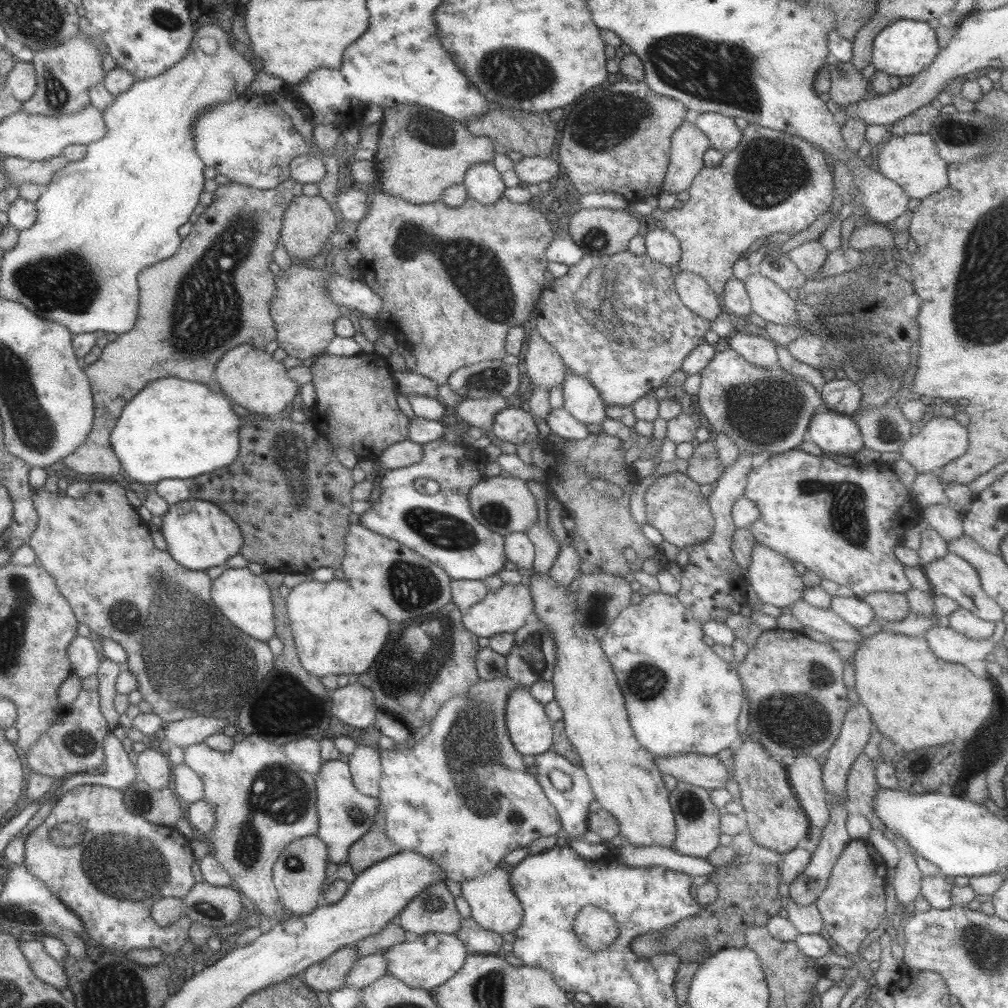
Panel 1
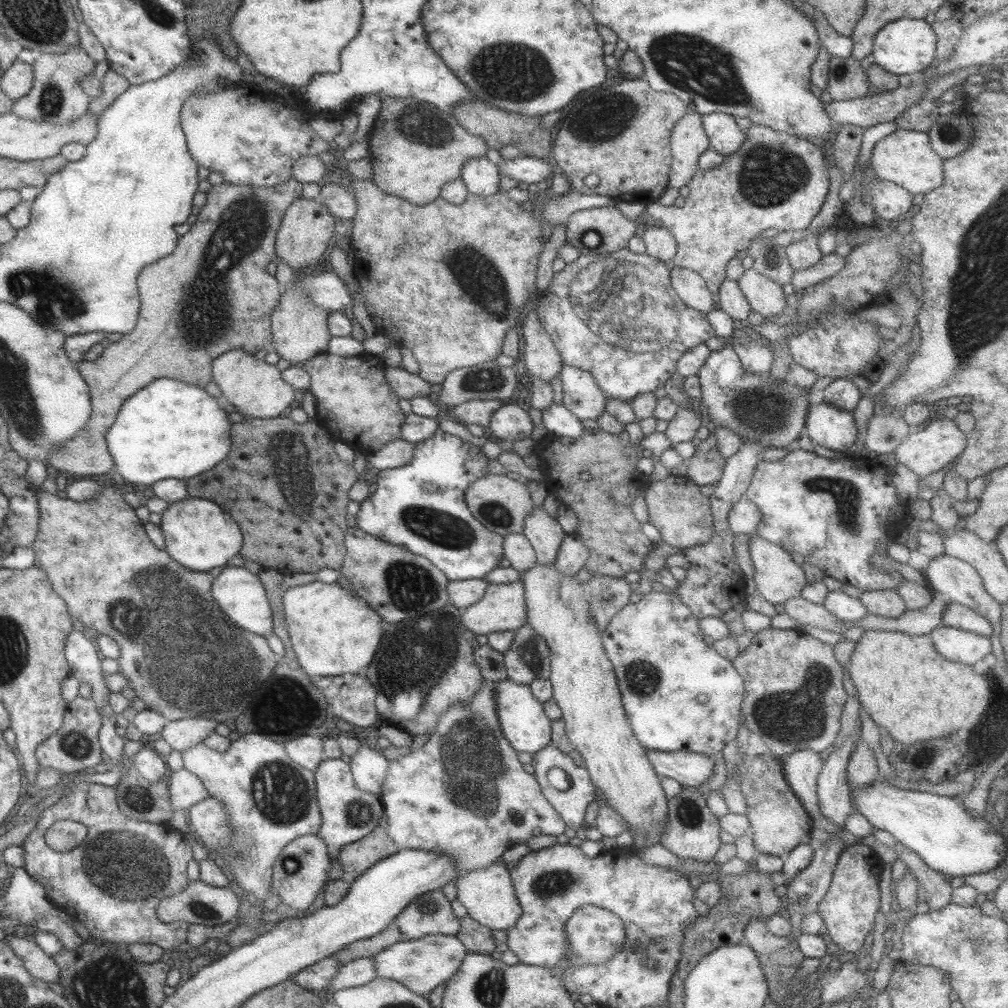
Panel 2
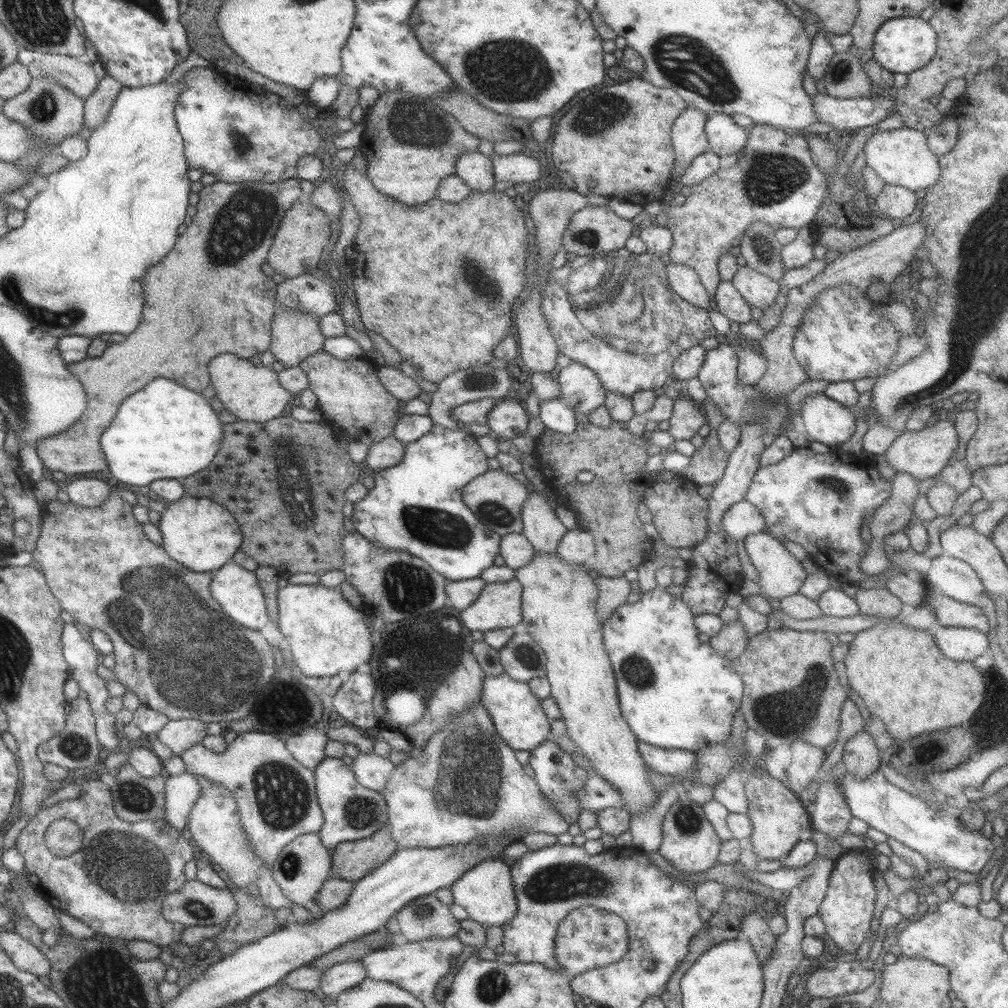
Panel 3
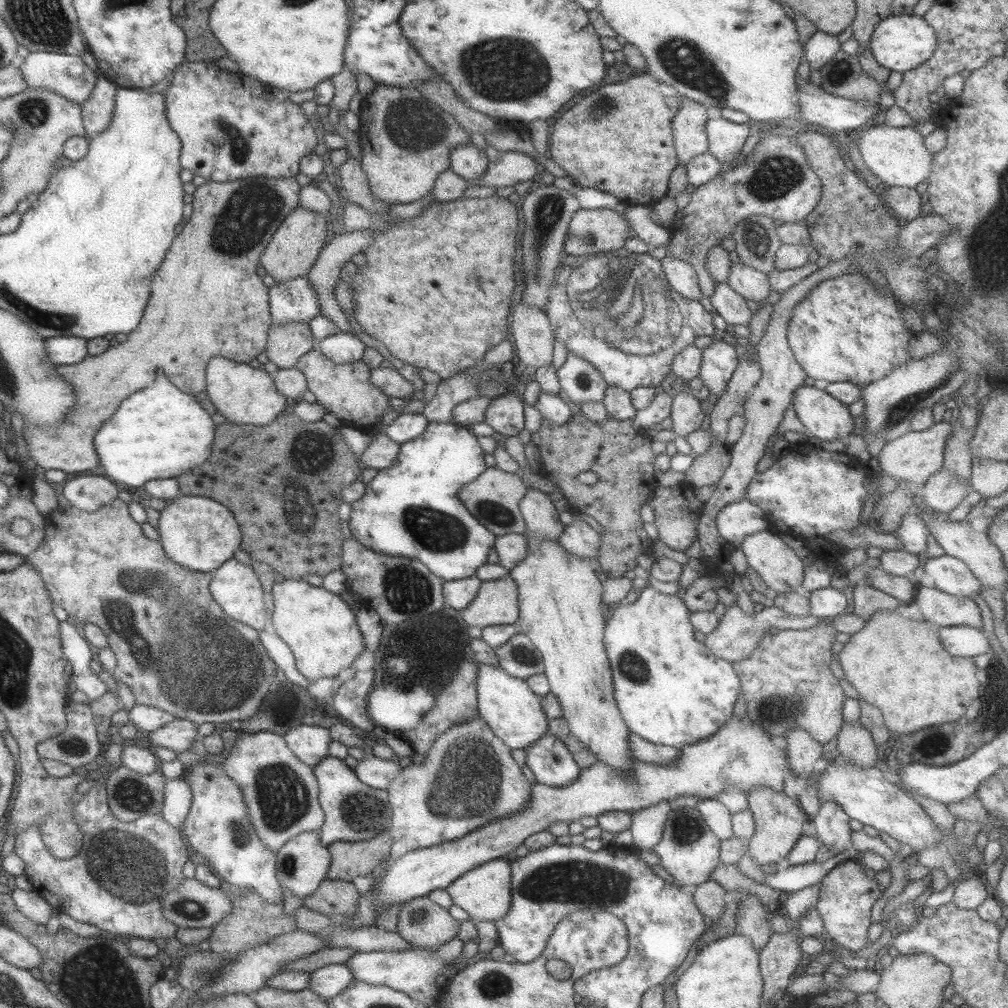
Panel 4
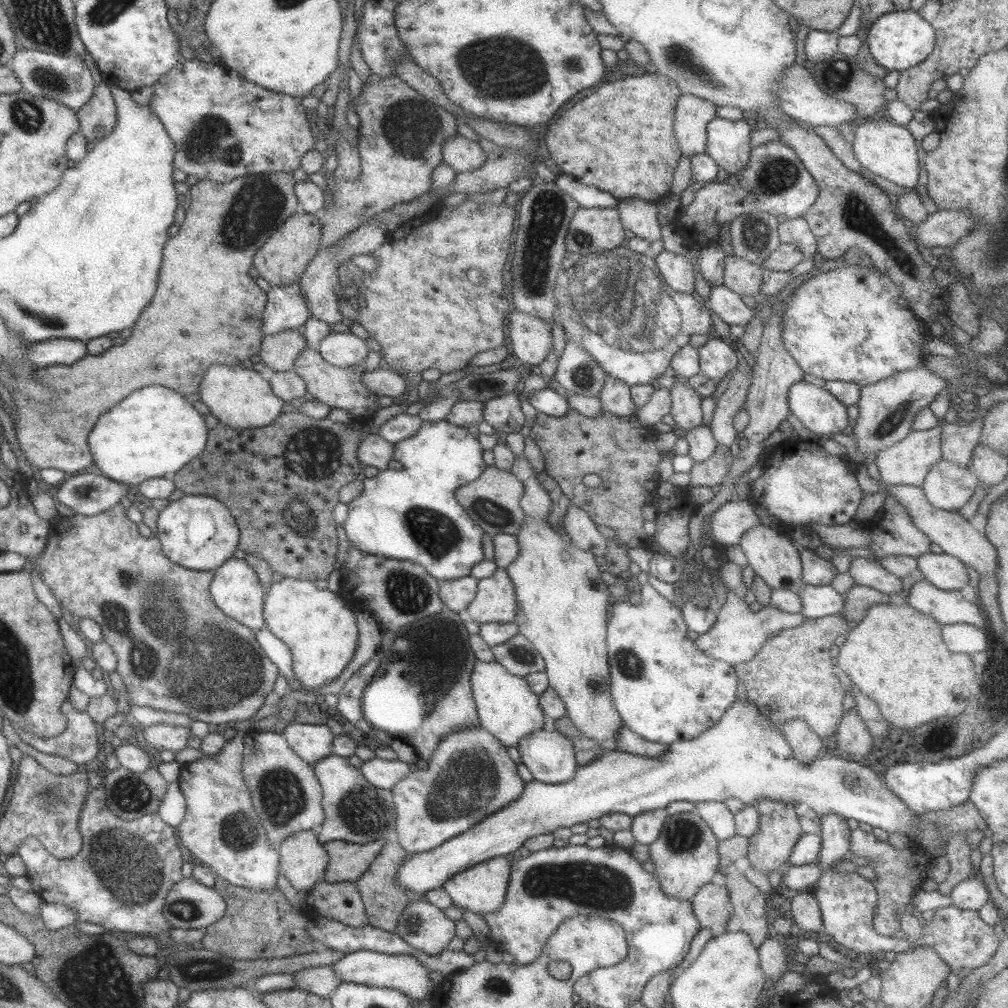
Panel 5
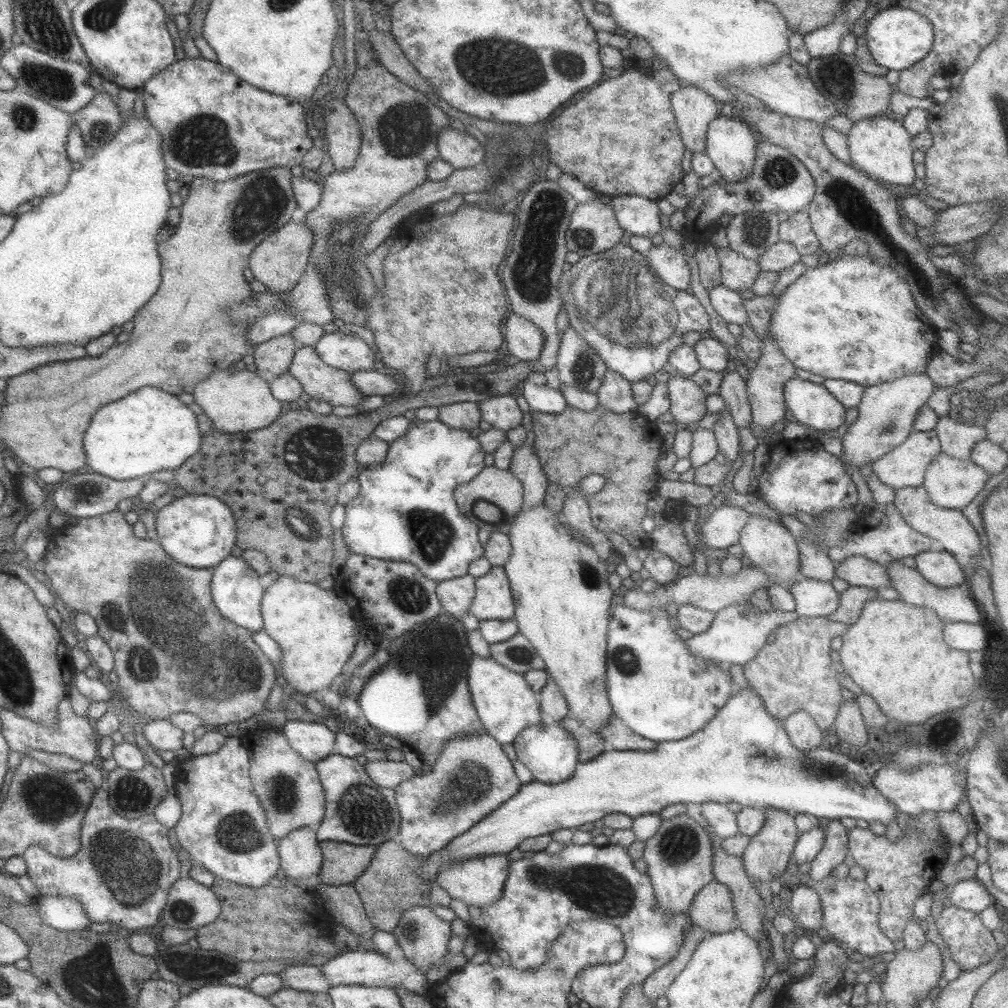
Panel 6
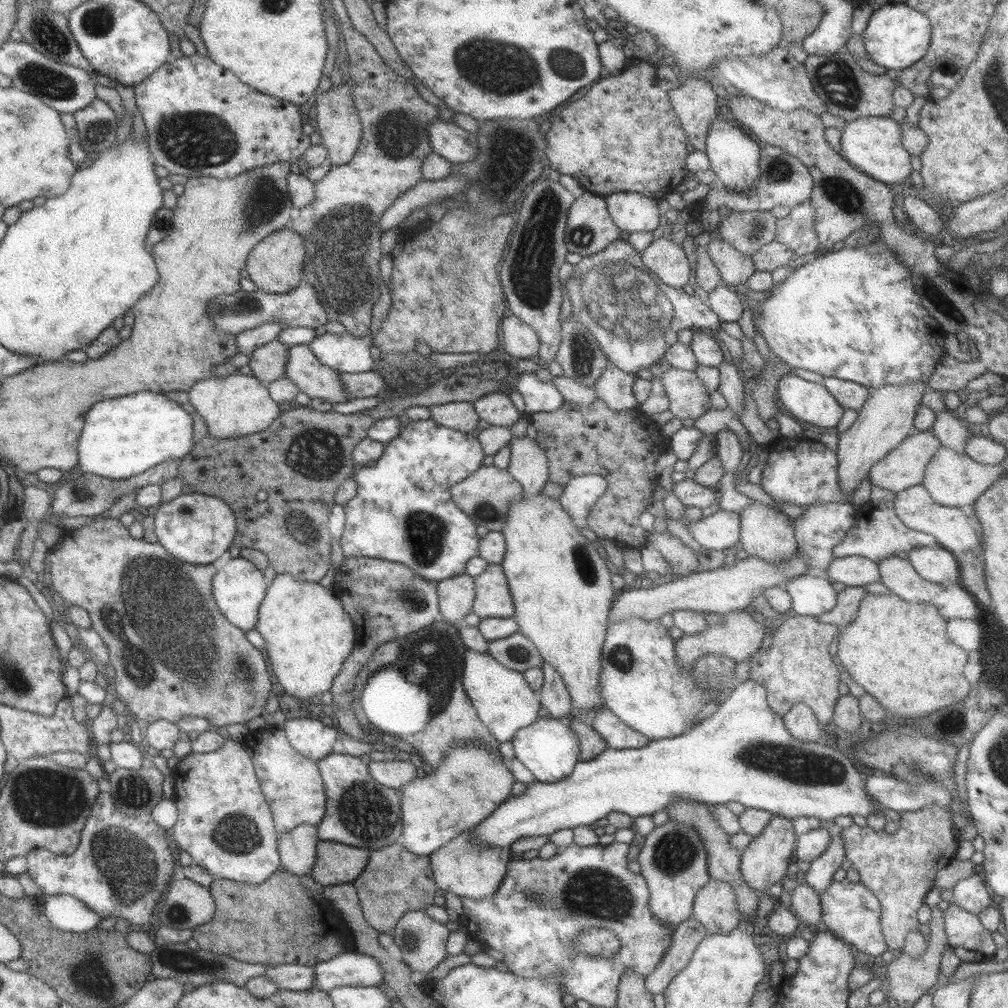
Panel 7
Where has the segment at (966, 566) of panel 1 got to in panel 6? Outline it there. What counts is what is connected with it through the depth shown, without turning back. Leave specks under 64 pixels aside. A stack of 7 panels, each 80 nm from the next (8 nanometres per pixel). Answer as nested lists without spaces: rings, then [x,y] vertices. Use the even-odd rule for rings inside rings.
[[[938,547],[920,552],[914,560],[915,569],[933,585],[946,588],[967,582],[967,573],[954,555]]]

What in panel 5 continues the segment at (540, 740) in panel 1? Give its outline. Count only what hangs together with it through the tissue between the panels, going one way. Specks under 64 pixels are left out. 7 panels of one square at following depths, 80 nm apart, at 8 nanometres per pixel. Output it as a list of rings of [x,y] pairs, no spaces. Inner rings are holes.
[[[474,659],[471,671],[471,689],[477,706],[481,726],[504,744],[517,747],[520,738],[545,726],[544,711],[539,705],[539,695],[532,692],[525,677],[510,674],[498,661],[484,662]]]

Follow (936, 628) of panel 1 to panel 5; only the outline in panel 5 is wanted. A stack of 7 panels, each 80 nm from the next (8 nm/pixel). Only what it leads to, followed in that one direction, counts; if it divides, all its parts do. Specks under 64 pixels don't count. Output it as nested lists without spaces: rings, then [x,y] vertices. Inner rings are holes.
[[[968,623],[941,625],[946,646],[955,653],[982,652],[988,646],[986,628]]]

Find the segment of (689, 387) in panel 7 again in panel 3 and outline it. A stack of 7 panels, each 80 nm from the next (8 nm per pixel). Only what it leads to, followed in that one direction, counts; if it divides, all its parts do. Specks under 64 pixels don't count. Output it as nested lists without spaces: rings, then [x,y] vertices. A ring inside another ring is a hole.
[[[678,398],[674,401],[674,412],[669,419],[670,428],[667,430],[675,440],[690,440],[698,434],[698,429],[707,422],[701,405],[690,398]]]

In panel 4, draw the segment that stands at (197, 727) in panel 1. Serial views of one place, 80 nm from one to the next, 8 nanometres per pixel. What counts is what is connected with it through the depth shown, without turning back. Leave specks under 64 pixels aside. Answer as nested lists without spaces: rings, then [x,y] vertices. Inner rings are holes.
[[[177,718],[174,722],[153,730],[149,734],[152,747],[162,746],[176,754],[188,751],[192,749],[195,739],[200,736],[196,731],[197,726],[198,724],[190,720]]]

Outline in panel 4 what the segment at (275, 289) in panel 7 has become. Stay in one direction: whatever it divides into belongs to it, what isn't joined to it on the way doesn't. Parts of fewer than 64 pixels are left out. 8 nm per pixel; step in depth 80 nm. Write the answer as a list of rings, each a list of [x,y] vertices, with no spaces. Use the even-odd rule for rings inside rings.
[[[298,207],[276,229],[272,240],[260,255],[260,270],[270,275],[276,283],[307,276],[318,260],[319,252],[328,239],[328,224],[322,213]]]

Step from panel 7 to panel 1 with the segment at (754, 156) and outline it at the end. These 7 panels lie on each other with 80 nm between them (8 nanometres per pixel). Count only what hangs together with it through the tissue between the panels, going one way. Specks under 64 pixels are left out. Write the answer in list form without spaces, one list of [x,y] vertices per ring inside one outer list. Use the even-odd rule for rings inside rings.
[[[710,112],[699,114],[694,122],[716,150],[731,152],[742,140],[743,131],[734,123],[733,116]]]

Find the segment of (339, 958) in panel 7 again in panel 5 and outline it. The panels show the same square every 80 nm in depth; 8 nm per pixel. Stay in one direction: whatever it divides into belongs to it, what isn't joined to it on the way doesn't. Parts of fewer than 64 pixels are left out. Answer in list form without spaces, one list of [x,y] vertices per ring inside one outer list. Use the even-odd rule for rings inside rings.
[[[359,950],[345,955],[331,964],[341,982],[354,982],[366,986],[391,988],[408,995],[412,1000],[431,1002],[437,984],[430,981],[430,971],[409,954],[382,954],[371,950]]]

